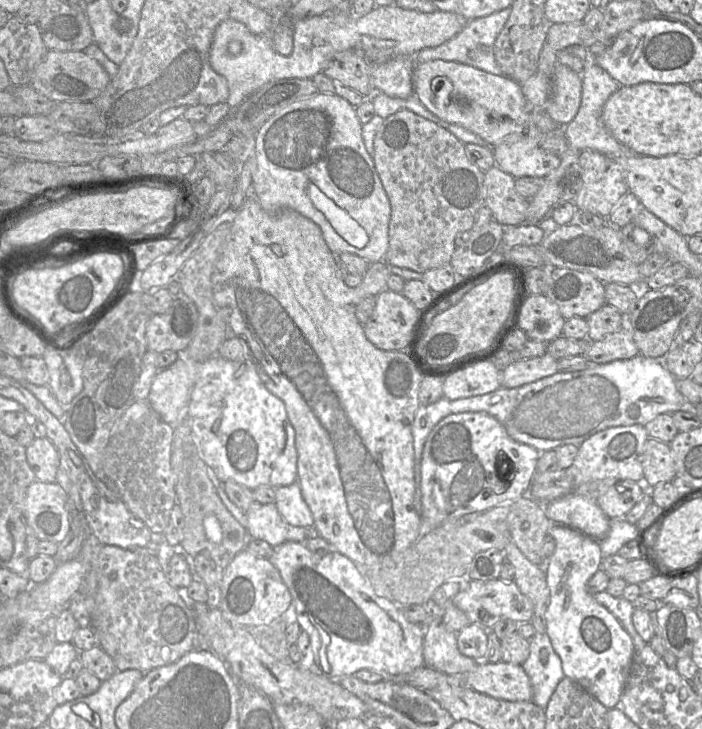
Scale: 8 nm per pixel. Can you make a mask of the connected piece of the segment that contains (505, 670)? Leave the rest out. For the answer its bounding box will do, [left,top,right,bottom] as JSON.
[464,661,532,701]

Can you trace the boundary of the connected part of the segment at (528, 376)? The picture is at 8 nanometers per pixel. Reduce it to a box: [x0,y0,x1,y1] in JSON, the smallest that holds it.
[501,354,558,387]

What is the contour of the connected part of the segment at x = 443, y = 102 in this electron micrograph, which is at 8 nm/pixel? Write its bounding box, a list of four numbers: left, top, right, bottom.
[412,60,533,147]

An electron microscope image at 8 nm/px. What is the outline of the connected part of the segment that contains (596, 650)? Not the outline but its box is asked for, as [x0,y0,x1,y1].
[543,524,634,709]

